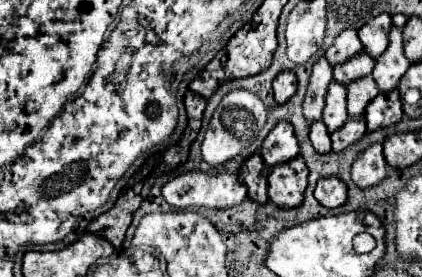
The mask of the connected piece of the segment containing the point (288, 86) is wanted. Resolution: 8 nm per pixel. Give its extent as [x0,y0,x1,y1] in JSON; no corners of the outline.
[274,70,296,104]

